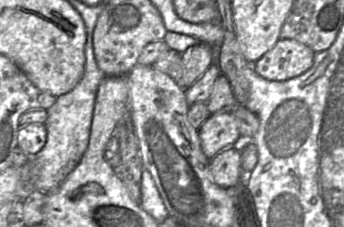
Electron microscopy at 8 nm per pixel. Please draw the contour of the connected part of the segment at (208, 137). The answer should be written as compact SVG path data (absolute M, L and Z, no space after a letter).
M232 113L211 115L198 130L204 155L211 160L229 147L237 147L242 138Z

